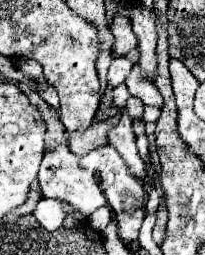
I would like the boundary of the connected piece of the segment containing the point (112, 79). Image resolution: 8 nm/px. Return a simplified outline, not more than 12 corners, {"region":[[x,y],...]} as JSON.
{"region":[[113,57],[107,81],[125,83],[133,69],[127,57]]}

